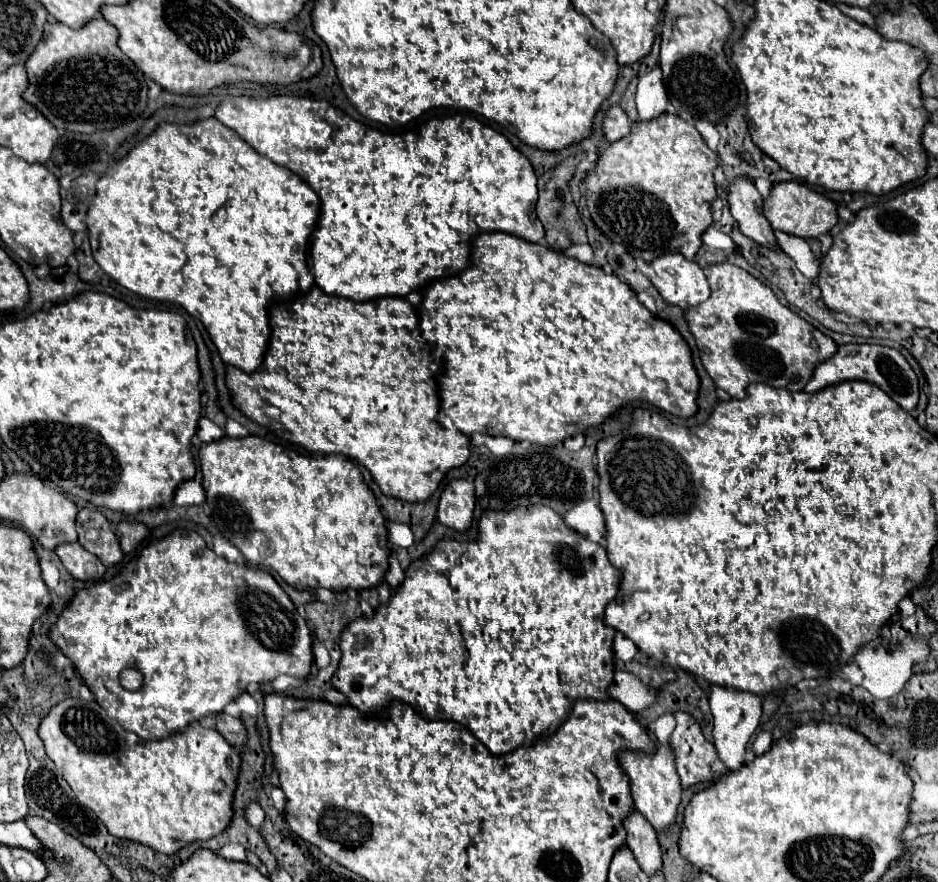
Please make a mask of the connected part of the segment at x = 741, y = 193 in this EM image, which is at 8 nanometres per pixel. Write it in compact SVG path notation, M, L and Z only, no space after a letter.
M735 180L735 184L731 184L729 204L733 218L739 222L741 234L763 248L779 248L771 224L763 216L763 198L757 192L755 184L751 184L751 180Z

